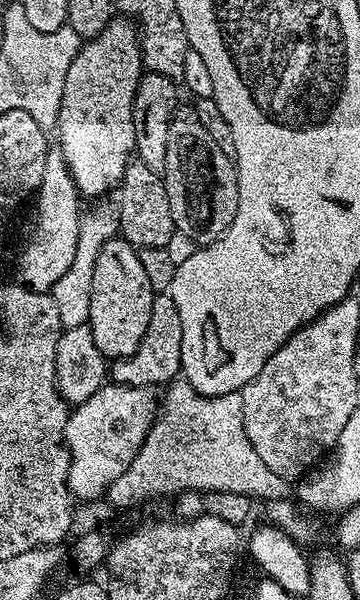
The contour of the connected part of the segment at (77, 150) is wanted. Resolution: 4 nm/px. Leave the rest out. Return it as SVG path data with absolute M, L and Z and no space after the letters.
M123 16L112 20L96 38L84 41L73 64L69 64L57 123L57 135L59 134L57 149L63 153L65 164L84 199L96 200L110 195L122 180L127 165L133 161L135 154L133 100L139 87L139 79L144 73L140 35L137 33L134 21Z

